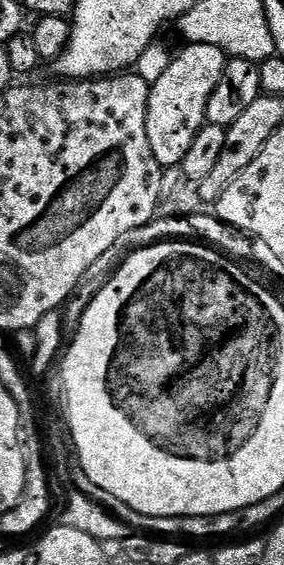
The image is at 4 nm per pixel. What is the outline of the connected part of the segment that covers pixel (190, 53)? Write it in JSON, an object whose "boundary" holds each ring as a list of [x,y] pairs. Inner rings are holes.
{"boundary":[[[185,43],[183,47],[180,53],[175,53],[166,74],[162,74],[148,90],[146,138],[150,138],[150,150],[154,150],[154,158],[158,158],[165,170],[179,169],[186,154],[190,154],[194,138],[207,121],[206,106],[224,80],[230,59],[229,54],[216,45]]]}

